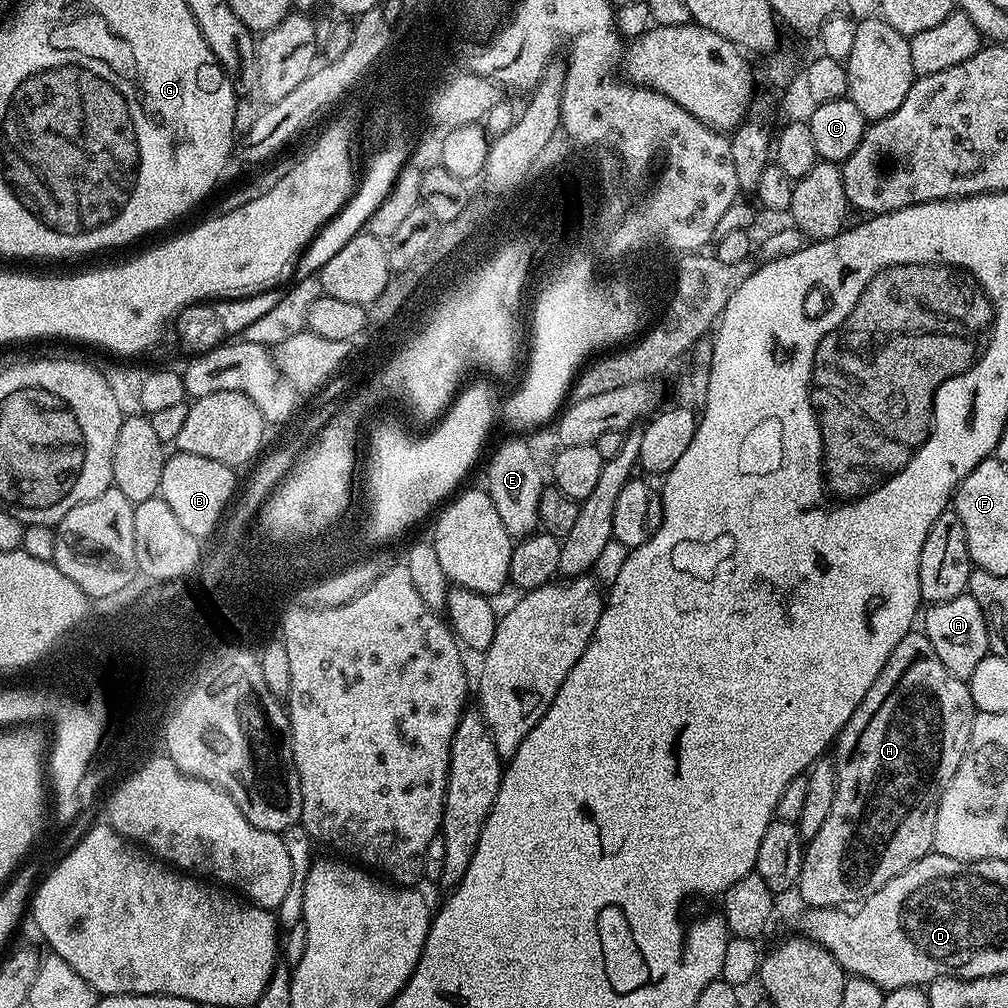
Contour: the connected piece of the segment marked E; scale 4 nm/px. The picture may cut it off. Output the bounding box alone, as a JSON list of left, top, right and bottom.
[486,440,544,540]

